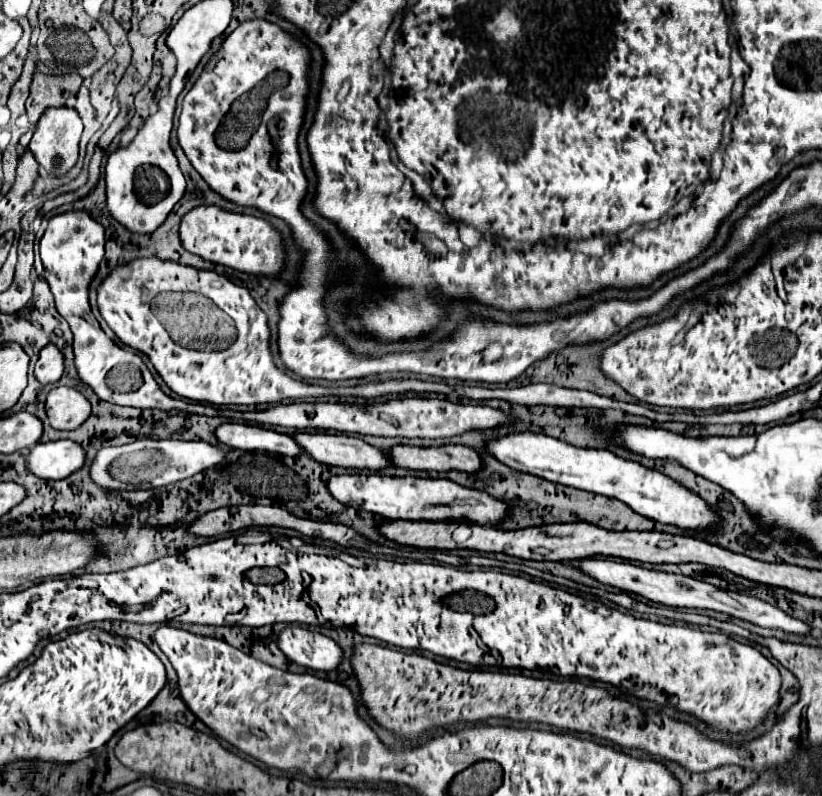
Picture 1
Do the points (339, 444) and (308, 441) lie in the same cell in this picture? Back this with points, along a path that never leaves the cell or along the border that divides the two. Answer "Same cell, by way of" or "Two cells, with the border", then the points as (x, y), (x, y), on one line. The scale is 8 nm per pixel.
Same cell, by way of (323, 440)

